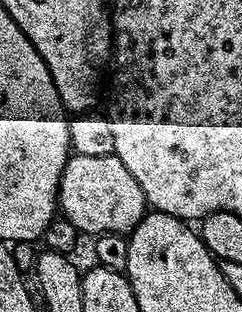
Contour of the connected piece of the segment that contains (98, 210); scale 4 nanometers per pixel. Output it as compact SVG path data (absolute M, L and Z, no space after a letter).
M115 153L102 157L73 154L60 178L58 211L89 237L118 233L128 235L144 219L149 210L142 185L134 181L134 173L122 165Z

